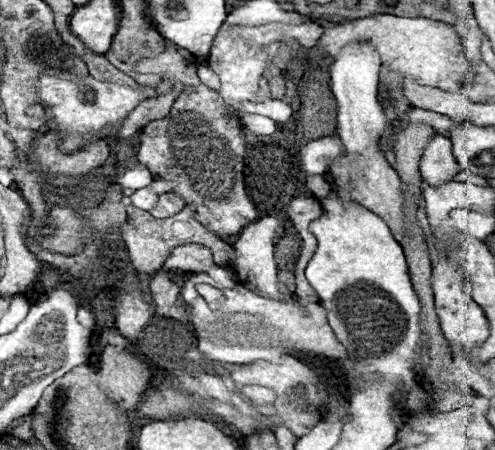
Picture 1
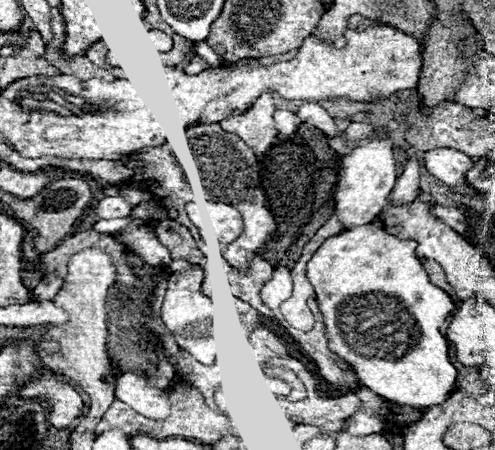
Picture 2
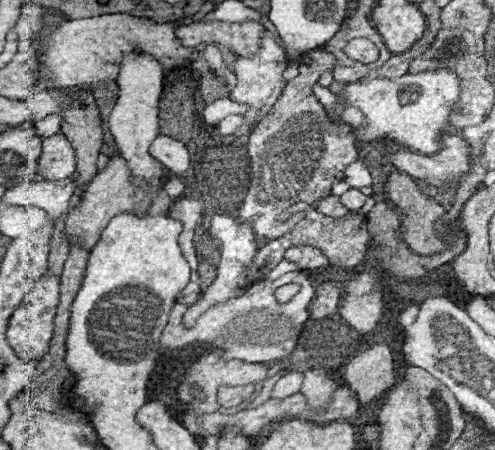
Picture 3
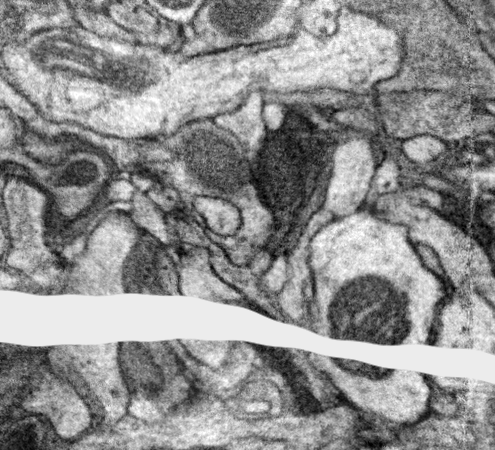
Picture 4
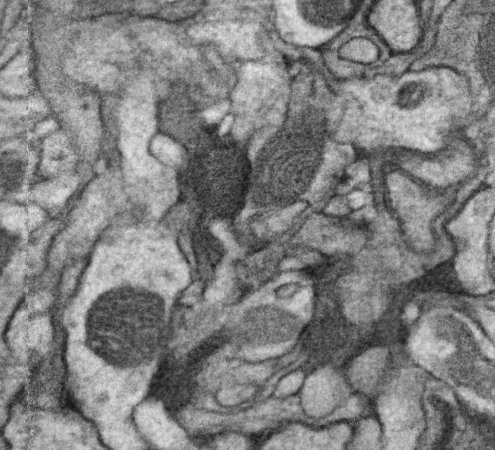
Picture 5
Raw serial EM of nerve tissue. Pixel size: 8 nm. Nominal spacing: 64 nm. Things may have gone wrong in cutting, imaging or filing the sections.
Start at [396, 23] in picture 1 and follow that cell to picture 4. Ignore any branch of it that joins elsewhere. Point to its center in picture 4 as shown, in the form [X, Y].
[158, 90]

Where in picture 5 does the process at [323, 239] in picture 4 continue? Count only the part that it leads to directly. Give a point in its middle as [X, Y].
[125, 296]

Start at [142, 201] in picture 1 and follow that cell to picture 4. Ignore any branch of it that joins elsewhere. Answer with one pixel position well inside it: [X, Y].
[119, 191]

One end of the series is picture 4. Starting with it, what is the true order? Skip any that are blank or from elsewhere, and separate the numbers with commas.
4, 2, 5, 3, 1

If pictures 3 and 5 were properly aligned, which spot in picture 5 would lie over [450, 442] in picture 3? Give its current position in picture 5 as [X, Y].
[450, 442]

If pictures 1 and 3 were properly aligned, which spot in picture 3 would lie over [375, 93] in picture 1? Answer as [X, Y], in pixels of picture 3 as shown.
[119, 93]

